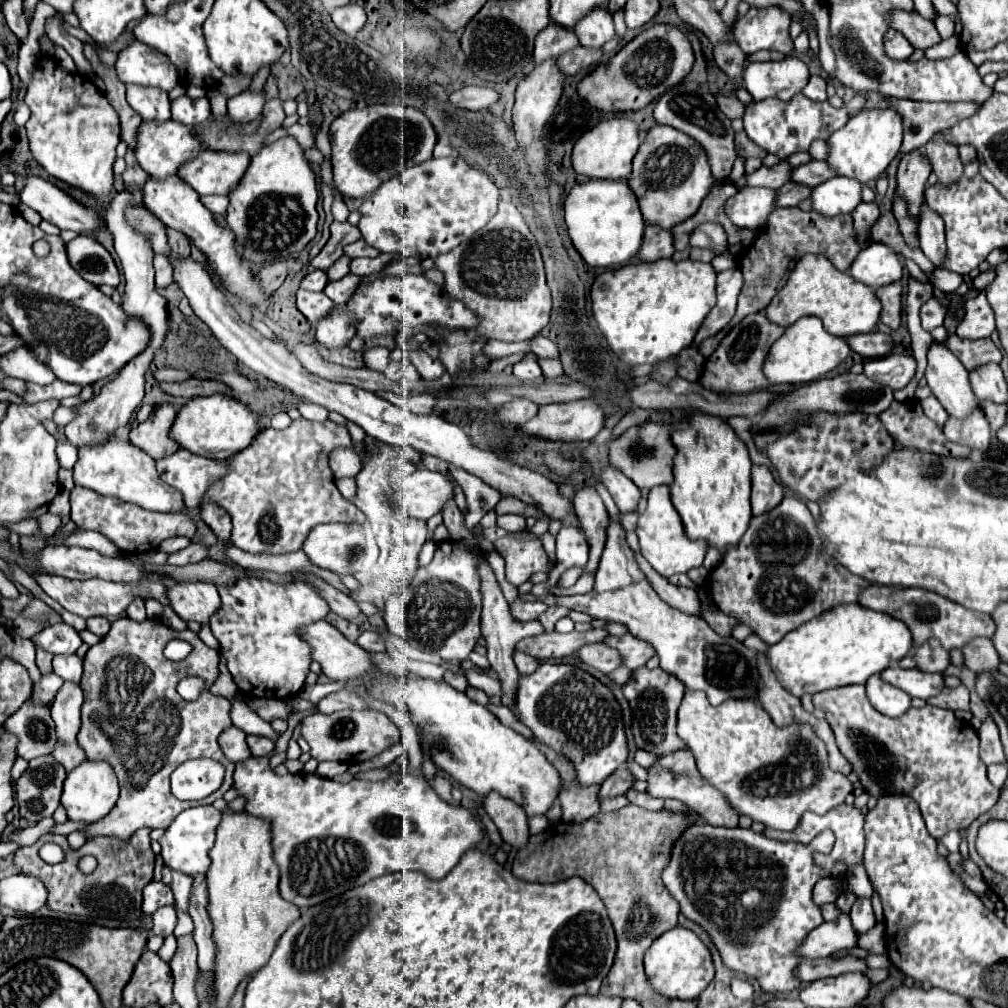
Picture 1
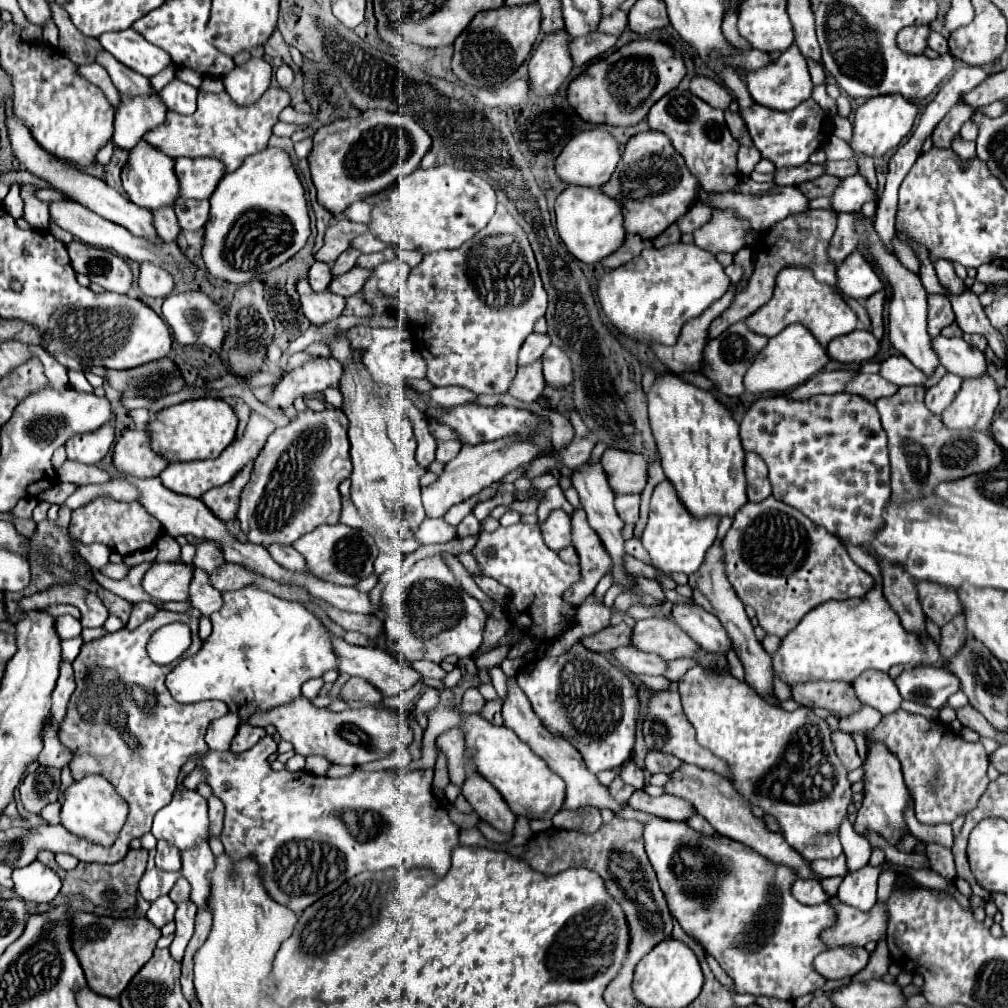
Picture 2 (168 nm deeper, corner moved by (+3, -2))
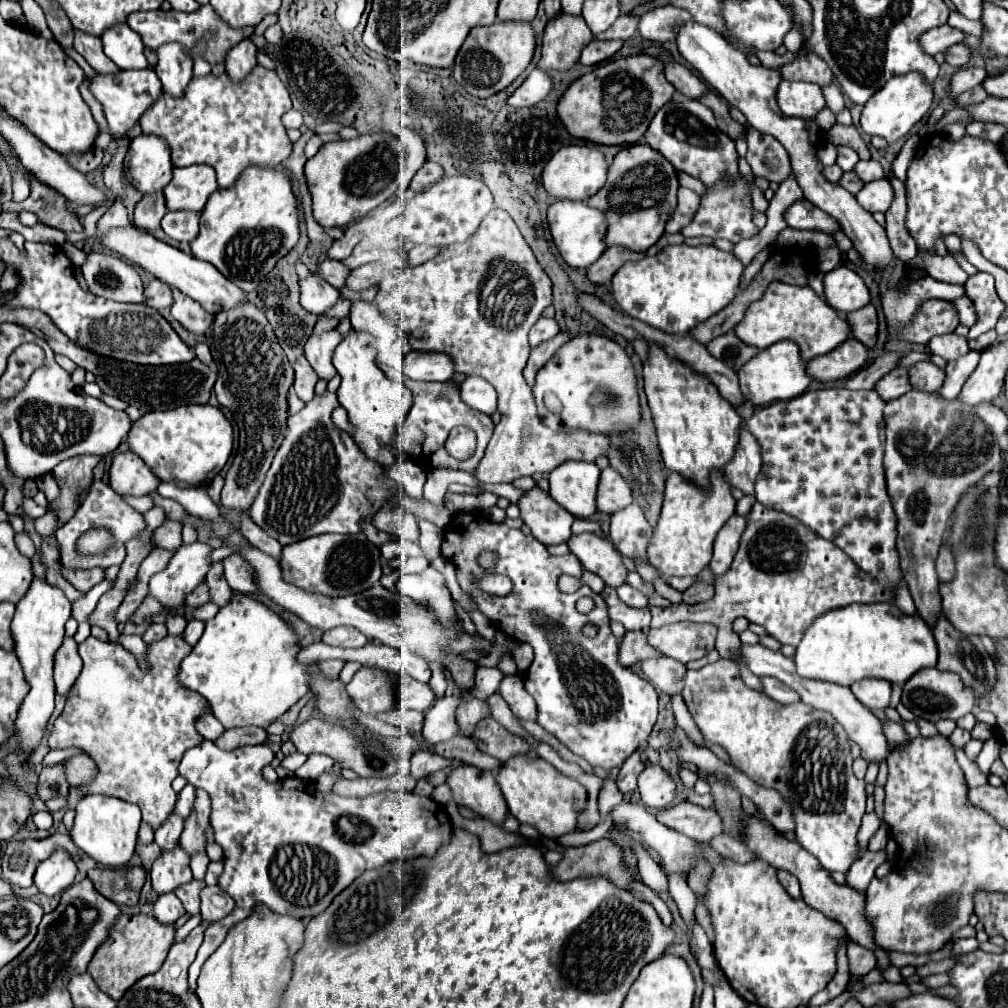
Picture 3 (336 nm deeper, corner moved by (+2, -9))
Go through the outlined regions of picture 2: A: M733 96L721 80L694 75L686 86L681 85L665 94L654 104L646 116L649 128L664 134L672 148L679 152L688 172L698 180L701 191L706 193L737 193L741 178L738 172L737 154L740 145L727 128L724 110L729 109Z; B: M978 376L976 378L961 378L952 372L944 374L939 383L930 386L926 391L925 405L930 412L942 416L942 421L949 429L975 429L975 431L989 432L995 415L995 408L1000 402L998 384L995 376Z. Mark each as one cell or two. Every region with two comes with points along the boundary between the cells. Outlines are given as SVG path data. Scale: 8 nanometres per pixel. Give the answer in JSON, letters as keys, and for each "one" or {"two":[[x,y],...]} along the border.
{"A":{"two":[[686,85],[692,93],[712,106],[723,110]]},"B":{"two":[[964,379],[960,383],[960,388],[940,415]]}}

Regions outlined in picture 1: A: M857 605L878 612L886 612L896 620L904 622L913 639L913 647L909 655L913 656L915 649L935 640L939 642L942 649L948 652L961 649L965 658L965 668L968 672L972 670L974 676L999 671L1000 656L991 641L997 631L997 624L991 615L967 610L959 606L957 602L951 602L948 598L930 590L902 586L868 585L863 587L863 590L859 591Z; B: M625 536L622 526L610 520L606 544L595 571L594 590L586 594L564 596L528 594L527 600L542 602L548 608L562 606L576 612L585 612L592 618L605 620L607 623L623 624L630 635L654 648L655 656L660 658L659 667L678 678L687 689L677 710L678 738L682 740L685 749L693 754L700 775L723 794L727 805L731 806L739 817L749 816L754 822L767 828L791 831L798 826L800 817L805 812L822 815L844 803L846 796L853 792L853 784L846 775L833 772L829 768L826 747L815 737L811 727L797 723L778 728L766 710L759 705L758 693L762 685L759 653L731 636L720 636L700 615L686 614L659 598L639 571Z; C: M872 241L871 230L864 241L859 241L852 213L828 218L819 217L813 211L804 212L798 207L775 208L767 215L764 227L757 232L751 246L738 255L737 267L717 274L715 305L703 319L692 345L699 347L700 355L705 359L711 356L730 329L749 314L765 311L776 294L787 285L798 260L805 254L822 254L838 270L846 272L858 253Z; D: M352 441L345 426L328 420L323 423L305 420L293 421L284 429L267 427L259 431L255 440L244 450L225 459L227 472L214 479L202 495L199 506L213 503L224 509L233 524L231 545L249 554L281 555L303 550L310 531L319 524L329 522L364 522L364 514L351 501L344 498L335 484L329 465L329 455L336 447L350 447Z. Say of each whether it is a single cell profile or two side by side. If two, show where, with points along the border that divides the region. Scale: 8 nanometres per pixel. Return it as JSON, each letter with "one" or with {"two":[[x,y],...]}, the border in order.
{"A":{"two":[[990,638],[976,637],[961,649]]},"B":{"two":[[687,690],[701,690],[712,705],[729,698],[750,699],[758,703]]},"C":{"two":[[738,266],[742,274],[742,285],[737,296],[735,312],[719,332],[698,346]]},"D":"one"}

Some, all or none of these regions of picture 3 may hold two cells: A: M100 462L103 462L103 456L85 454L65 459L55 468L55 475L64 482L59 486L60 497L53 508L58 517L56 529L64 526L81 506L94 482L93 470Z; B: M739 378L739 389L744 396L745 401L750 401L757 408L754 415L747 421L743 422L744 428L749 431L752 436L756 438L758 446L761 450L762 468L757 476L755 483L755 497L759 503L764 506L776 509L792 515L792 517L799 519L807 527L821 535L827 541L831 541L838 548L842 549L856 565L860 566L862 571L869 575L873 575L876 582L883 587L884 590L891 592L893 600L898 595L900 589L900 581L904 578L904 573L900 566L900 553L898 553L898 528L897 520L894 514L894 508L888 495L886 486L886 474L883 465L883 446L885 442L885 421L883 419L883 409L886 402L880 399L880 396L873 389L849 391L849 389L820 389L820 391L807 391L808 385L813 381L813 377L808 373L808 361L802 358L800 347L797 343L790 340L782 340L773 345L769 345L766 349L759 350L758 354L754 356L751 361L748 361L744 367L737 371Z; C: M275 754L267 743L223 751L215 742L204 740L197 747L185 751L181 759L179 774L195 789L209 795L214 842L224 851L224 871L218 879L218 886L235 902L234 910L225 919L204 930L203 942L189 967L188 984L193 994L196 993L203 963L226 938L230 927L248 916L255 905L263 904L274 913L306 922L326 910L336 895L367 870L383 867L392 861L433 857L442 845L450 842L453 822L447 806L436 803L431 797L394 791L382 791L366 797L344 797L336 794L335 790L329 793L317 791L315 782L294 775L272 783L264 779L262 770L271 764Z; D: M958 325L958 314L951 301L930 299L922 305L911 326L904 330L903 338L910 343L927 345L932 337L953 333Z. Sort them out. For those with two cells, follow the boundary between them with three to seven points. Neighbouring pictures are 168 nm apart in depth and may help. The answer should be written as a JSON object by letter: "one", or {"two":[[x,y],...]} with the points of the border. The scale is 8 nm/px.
{"A":"one","B":{"two":[[806,391],[793,398],[771,402],[757,408]]},"C":"one","D":"one"}

